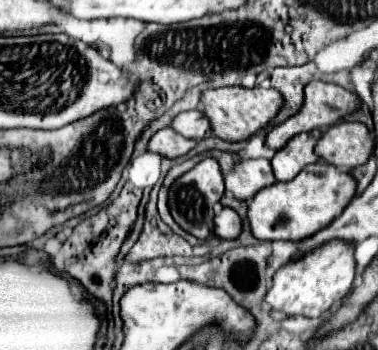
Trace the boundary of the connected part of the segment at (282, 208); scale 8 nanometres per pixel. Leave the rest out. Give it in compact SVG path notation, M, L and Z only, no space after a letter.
M314 163L306 165L292 181L274 183L264 187L248 201L248 219L252 227L252 235L260 241L298 241L306 239L306 235L314 235L332 223L356 195L356 179L336 169L330 163Z

